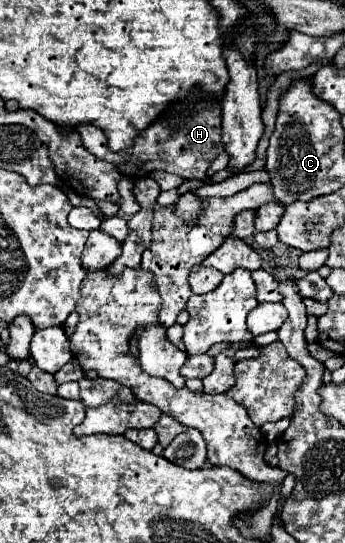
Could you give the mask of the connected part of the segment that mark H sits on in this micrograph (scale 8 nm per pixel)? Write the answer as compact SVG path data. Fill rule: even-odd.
M198 89L194 93L190 93L188 97L184 97L184 99L178 99L174 103L170 103L168 109L154 123L150 123L150 127L146 127L146 131L138 133L138 137L134 139L134 143L126 151L114 153L108 147L102 149L100 129L94 127L94 125L84 125L84 127L76 127L76 129L82 133L82 143L84 143L86 149L90 149L96 157L114 163L114 167L124 177L130 177L130 179L142 179L148 173L158 171L158 169L168 171L168 173L174 173L174 175L180 175L184 179L204 179L210 163L224 151L224 147L222 147L222 133L220 133L220 103L214 97L206 97Z

